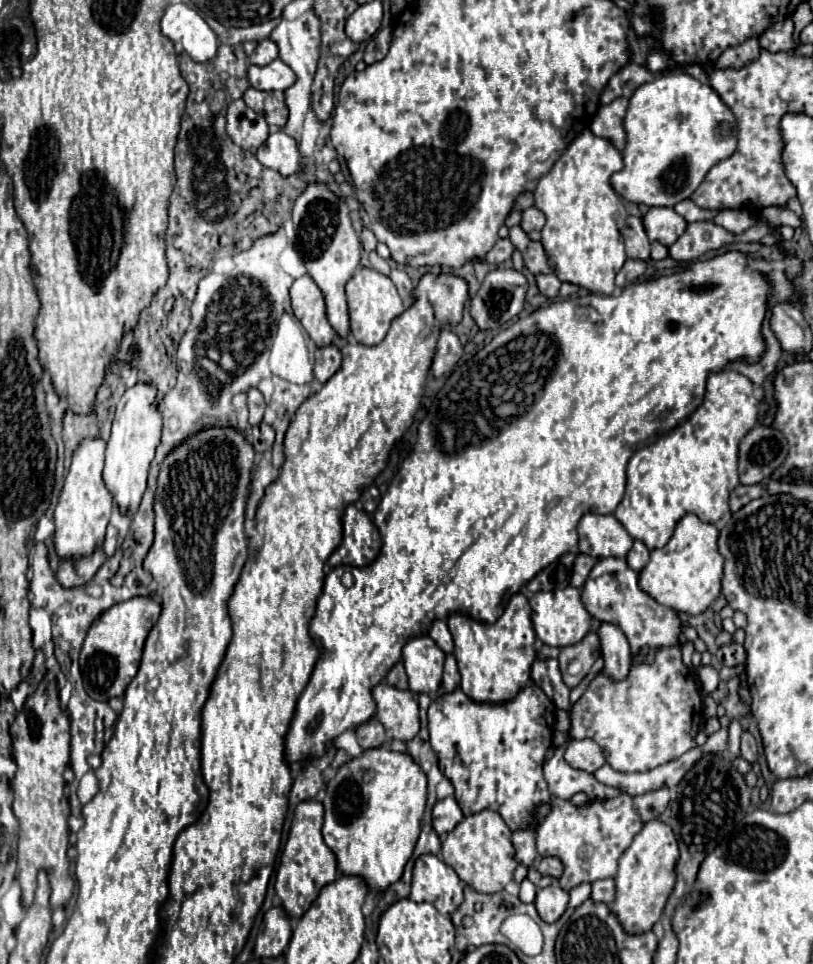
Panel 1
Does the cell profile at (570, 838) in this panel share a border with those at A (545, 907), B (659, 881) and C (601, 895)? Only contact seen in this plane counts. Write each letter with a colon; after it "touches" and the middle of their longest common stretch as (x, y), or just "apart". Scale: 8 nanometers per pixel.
A: touches (562, 887)
B: touches (626, 849)
C: touches (602, 879)

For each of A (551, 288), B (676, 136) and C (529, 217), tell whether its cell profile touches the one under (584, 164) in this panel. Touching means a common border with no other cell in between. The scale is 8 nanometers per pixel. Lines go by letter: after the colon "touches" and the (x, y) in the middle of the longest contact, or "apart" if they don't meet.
A: touches (557, 277)
B: touches (611, 176)
C: touches (543, 215)

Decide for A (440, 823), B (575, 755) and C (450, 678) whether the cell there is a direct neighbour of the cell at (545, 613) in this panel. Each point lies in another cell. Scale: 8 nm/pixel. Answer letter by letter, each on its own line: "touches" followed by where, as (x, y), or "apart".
A: apart
B: apart
C: apart

